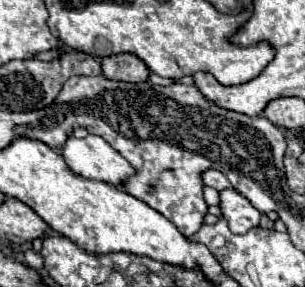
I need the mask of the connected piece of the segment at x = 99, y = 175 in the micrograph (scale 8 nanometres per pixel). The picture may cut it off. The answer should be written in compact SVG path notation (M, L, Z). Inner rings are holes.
M88 135L84 139L70 137L62 147L62 157L78 175L114 187L124 187L126 179L134 175L134 167L98 135Z

